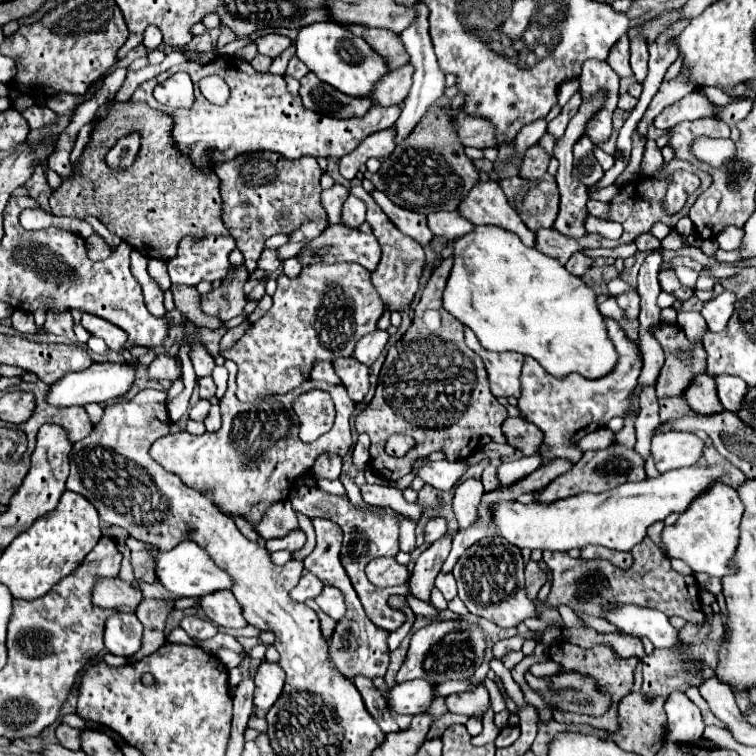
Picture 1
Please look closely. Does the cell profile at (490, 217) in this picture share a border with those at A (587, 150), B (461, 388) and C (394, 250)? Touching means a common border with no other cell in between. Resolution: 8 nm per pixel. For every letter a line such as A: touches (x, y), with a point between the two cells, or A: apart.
A: apart
B: apart
C: apart

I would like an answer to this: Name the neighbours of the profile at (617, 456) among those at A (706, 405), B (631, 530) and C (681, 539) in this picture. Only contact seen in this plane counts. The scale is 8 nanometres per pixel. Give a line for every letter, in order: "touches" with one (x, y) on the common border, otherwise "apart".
A: apart
B: touches (591, 492)
C: apart

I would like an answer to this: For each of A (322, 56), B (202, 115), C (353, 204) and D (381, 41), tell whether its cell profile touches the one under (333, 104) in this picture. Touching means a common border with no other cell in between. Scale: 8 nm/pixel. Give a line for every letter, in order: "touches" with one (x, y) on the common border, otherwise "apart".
A: touches (338, 89)
B: touches (330, 115)
C: apart
D: apart

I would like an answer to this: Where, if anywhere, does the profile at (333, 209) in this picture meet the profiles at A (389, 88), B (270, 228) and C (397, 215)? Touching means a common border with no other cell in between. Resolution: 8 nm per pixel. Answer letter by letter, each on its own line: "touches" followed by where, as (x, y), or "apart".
A: apart
B: touches (322, 205)
C: apart

